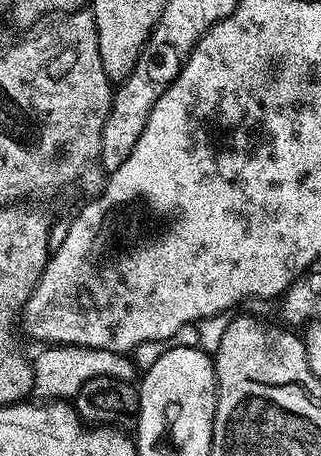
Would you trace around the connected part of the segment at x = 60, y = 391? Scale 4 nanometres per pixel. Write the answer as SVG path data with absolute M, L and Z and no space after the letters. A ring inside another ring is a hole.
M57 344L44 349L33 360L33 396L39 402L70 401L79 393L81 386L85 386L85 382L98 376L111 376L114 380L128 382L134 381L137 376L135 364L122 352L79 348L76 344Z

